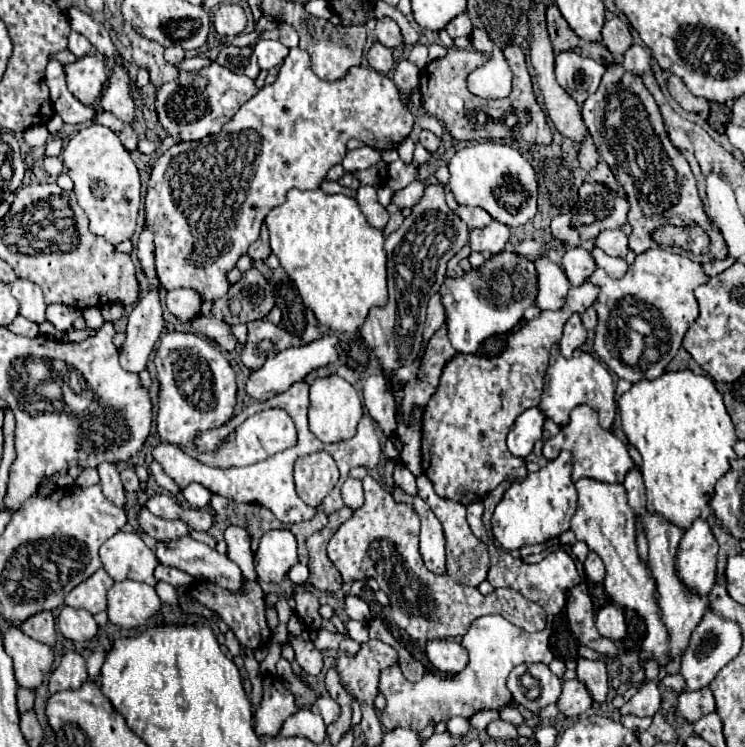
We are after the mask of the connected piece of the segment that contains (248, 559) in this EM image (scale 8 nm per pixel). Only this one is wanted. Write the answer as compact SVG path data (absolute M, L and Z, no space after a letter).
M228 527L224 533L224 539L228 543L228 557L238 563L242 569L242 575L248 581L256 581L256 571L252 565L252 551L250 551L250 535L242 527Z

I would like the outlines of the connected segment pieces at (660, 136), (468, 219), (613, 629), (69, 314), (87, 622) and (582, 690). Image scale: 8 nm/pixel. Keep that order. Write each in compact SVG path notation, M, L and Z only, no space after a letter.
M618 61L606 65L602 85L582 105L582 119L594 139L600 157L608 163L614 177L628 195L630 203L628 221L632 225L630 249L636 251L636 255L644 253L646 249L658 247L652 239L652 233L662 225L672 225L672 227L702 225L702 229L710 237L709 253L694 255L679 247L666 249L702 264L726 259L724 239L718 227L706 217L704 203L702 199L698 199L696 179L690 171L690 165L668 139L658 105L636 73L626 73L626 69Z
M460 205L456 209L456 215L470 227L470 229L482 229L486 225L492 223L492 217L484 211L484 209L478 209L478 207L464 207Z
M606 605L598 611L596 615L596 627L602 637L608 637L612 641L624 639L626 635L626 621L624 621L624 611L616 605Z
M48 305L46 307L46 321L50 321L62 333L66 333L72 327L76 317L78 317L78 311L70 309L68 305Z
M62 607L58 615L58 629L70 641L88 641L96 635L98 625L90 613L84 609Z
M580 679L564 681L562 695L558 699L558 709L566 717L578 717L580 713L588 711L592 707L592 695L586 689L586 685Z

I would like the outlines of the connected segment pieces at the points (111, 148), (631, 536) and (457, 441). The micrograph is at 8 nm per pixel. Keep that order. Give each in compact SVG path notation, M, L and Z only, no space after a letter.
M90 125L86 129L80 129L64 145L62 161L68 167L70 179L74 181L76 199L90 219L90 231L104 237L112 245L130 239L136 229L136 219L142 205L142 183L138 169L120 139L108 127Z
M594 479L576 481L578 491L578 509L572 517L572 531L578 541L584 541L590 551L598 553L606 565L606 583L604 589L608 597L626 607L640 613L646 621L648 633L640 649L640 663L656 661L658 667L664 667L672 661L670 657L670 635L662 621L660 605L656 599L656 581L648 565L640 559L636 549L636 527L634 527L634 511L628 505L628 495L624 485L620 483L602 483Z
M590 281L570 287L566 305L558 311L542 311L538 317L522 323L522 327L510 335L508 349L498 357L478 357L478 355L462 355L458 353L452 361L446 363L442 371L438 391L428 401L424 415L422 415L422 471L434 483L434 491L444 497L458 501L462 505L470 505L470 501L482 501L490 489L494 489L504 479L520 481L526 471L526 461L514 457L506 449L506 435L514 425L516 417L538 405L542 389L544 389L544 375L548 369L550 347L560 341L562 327L570 319L572 313L584 313L598 297L598 287Z

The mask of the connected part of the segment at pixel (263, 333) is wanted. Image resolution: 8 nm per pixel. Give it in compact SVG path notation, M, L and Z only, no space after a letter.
M268 319L250 321L248 323L248 341L242 349L242 363L248 369L260 369L268 357L274 357L276 353L298 347L300 341L280 329L278 325L270 323Z

